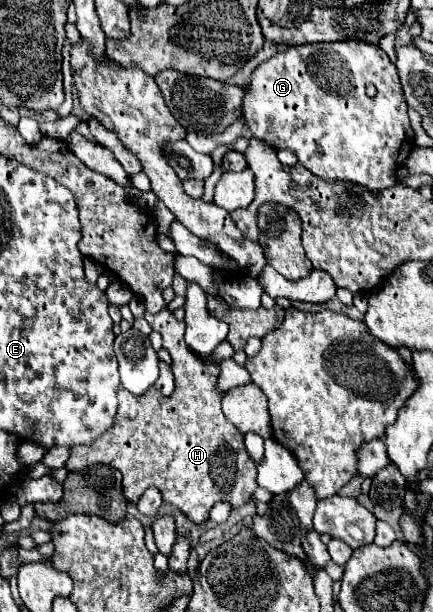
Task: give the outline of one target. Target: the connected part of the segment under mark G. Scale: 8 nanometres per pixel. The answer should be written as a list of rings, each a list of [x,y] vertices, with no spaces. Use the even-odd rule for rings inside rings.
[[[363,40],[319,42],[279,50],[273,58],[255,68],[249,82],[249,94],[243,100],[243,116],[255,138],[275,150],[291,150],[299,164],[317,178],[325,182],[351,180],[377,192],[395,186],[395,172],[405,164],[411,148],[415,146],[395,66],[383,48]],[[367,84],[375,84],[377,88],[373,98],[365,94]]]

